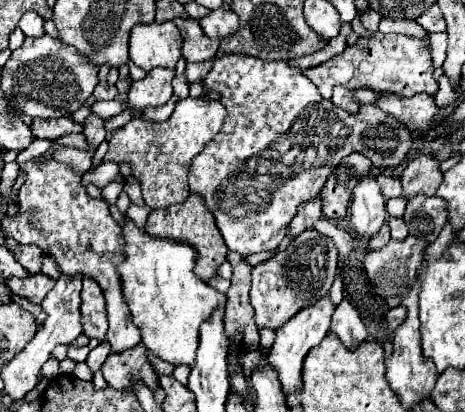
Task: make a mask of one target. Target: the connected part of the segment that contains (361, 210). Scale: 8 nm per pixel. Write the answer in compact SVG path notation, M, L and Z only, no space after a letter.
M364 177L354 187L354 197L350 203L350 219L356 229L356 233L362 239L372 239L380 227L386 223L386 201L380 193L380 187L370 177Z

